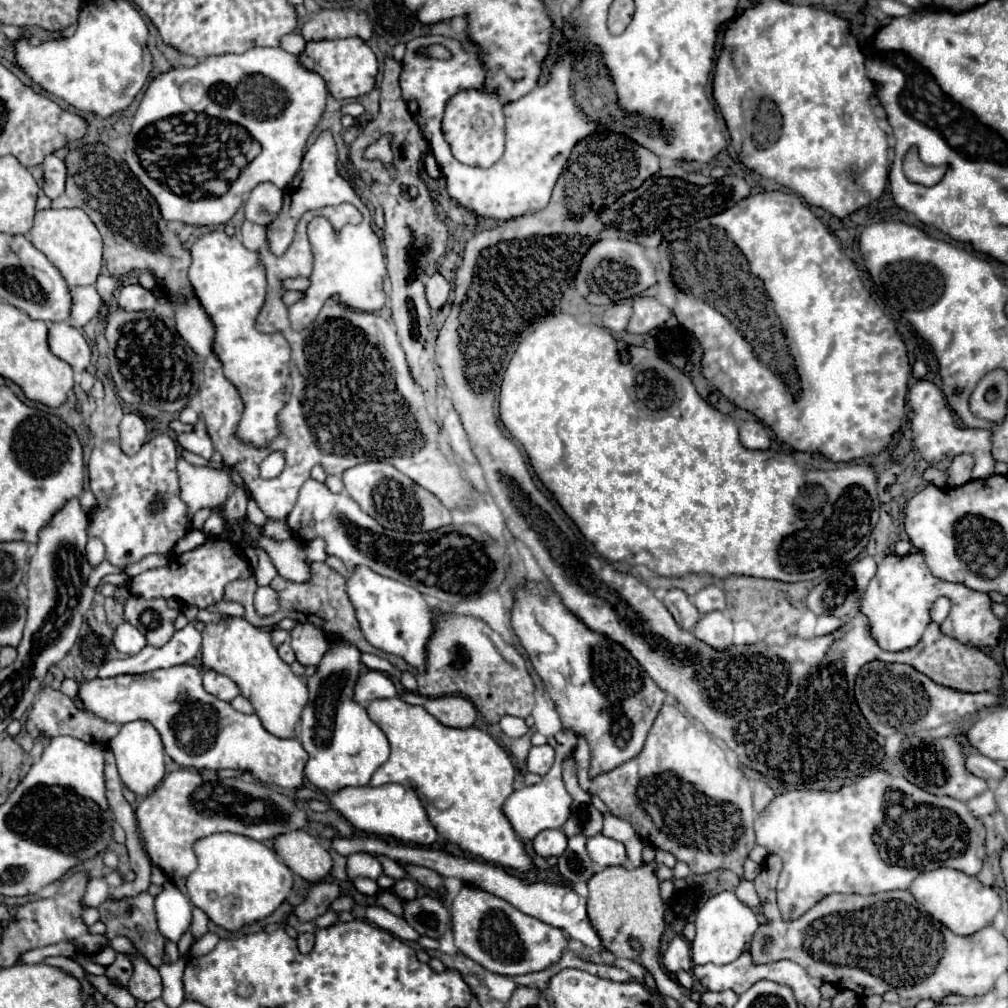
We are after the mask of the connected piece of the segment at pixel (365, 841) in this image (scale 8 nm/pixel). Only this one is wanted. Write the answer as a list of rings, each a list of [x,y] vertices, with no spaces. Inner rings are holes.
[[[354,833],[354,835],[348,835],[348,837],[334,837],[334,839],[330,839],[330,847],[342,857],[348,857],[348,855],[360,853],[360,851],[376,853],[376,855],[384,855],[384,857],[396,861],[396,863],[422,865],[422,867],[438,871],[444,877],[458,877],[464,883],[472,883],[472,885],[476,885],[476,887],[480,887],[480,889],[484,889],[484,891],[512,903],[516,909],[520,909],[526,915],[532,915],[532,917],[536,917],[536,919],[540,919],[540,921],[544,921],[544,923],[548,923],[552,927],[564,929],[564,933],[570,939],[578,939],[578,941],[586,943],[592,949],[604,951],[604,947],[600,945],[600,937],[596,935],[594,927],[588,921],[586,899],[576,895],[572,889],[568,889],[564,885],[550,885],[550,883],[542,883],[542,881],[528,883],[528,881],[522,881],[522,879],[510,875],[502,867],[486,863],[486,861],[476,861],[476,859],[468,859],[468,857],[462,857],[462,855],[450,855],[446,851],[436,851],[436,849],[412,847],[412,845],[404,845],[404,843],[388,843],[388,841],[384,841],[384,839],[376,837],[376,835]]]

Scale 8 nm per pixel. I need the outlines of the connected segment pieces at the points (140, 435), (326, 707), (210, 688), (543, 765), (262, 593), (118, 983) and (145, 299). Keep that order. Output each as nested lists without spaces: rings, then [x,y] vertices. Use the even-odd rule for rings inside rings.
[[[128,413],[120,421],[120,449],[126,455],[136,455],[146,441],[146,421],[138,413]]]
[[[332,645],[318,663],[316,675],[308,677],[310,701],[304,707],[298,739],[308,753],[306,779],[326,793],[344,787],[364,787],[374,771],[388,759],[390,745],[382,729],[370,721],[366,709],[352,701],[352,687],[360,673],[360,651],[354,645]]]
[[[216,671],[204,673],[204,689],[222,701],[232,701],[236,695],[240,695],[238,685],[230,677]]]
[[[548,743],[540,745],[540,747],[532,747],[528,753],[528,759],[526,759],[528,771],[538,773],[538,775],[546,775],[548,769],[552,767],[552,763],[554,763],[554,749]]]
[[[258,587],[256,591],[256,599],[254,599],[254,607],[260,615],[270,615],[276,611],[278,607],[278,597],[276,593],[272,593],[272,589],[268,587]]]
[[[116,953],[116,961],[106,967],[106,977],[112,981],[114,987],[126,987],[132,977],[134,965],[128,953]]]
[[[138,283],[126,285],[124,291],[120,291],[118,295],[118,305],[128,311],[148,311],[148,309],[154,309],[156,303],[158,303],[158,297]]]

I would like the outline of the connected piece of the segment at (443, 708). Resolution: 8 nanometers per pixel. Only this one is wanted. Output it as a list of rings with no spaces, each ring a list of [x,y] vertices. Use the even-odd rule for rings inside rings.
[[[406,691],[402,695],[402,699],[406,703],[410,703],[410,705],[422,705],[422,707],[426,707],[446,727],[466,729],[466,727],[472,727],[474,721],[476,721],[476,709],[464,697],[452,697],[450,695],[450,697],[428,699],[428,697],[422,697],[418,693]]]

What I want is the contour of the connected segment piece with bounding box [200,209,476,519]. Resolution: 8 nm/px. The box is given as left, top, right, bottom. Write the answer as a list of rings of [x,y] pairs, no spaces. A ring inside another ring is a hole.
[[[330,209],[308,211],[300,221],[302,227],[296,227],[294,243],[282,257],[272,255],[268,249],[266,227],[252,221],[244,221],[240,227],[242,245],[258,253],[268,279],[266,301],[256,317],[256,329],[260,333],[280,331],[290,343],[294,387],[280,411],[280,435],[268,447],[252,447],[238,437],[238,423],[244,413],[240,393],[224,377],[220,359],[210,355],[204,363],[200,401],[202,419],[214,449],[222,455],[224,463],[244,479],[250,495],[270,519],[288,517],[298,499],[298,491],[310,477],[314,465],[322,465],[328,475],[342,475],[346,469],[366,461],[392,463],[414,483],[436,495],[444,507],[470,511],[476,507],[472,497],[474,487],[462,477],[462,467],[444,453],[440,437],[442,429],[428,411],[428,395],[412,377],[394,327],[376,313],[352,311],[342,307],[336,299],[328,299],[320,309],[320,325],[312,323],[302,331],[294,331],[288,323],[288,311],[282,303],[282,279],[298,277],[298,267],[312,267],[312,249],[306,239],[306,225],[312,217],[324,215],[334,229],[344,225],[340,217],[330,213]],[[276,449],[286,453],[286,467],[278,477],[262,479],[258,465]]]

